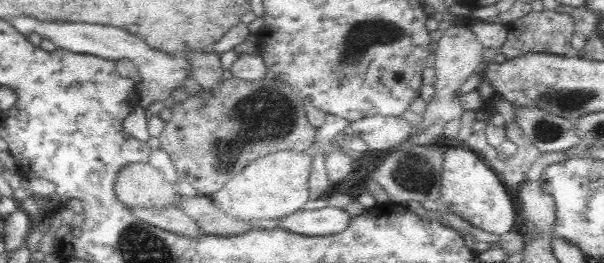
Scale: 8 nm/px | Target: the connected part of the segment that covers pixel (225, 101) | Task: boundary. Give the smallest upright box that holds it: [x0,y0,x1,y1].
[159,76,317,197]

